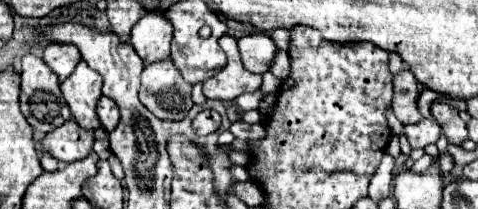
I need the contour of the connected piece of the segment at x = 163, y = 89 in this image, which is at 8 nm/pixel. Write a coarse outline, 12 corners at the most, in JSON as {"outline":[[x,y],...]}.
{"outline":[[170,60],[146,64],[140,102],[160,120],[182,120],[192,86]]}

